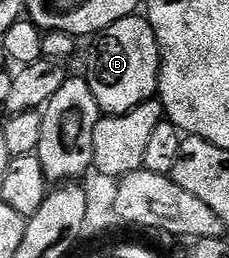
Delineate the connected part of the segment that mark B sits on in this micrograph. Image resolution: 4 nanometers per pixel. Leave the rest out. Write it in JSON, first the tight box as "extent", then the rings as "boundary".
{"extent":[87,17,161,115],"boundary":[[[148,17],[120,18],[101,31],[96,42],[93,67],[87,73],[87,81],[91,92],[95,92],[102,115],[131,112],[131,108],[150,101],[158,93],[161,84],[161,45]]]}

